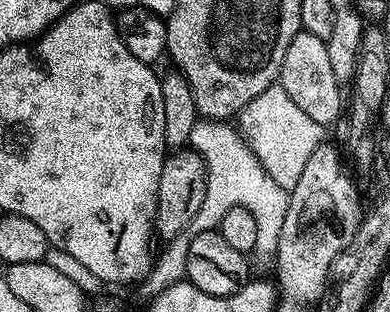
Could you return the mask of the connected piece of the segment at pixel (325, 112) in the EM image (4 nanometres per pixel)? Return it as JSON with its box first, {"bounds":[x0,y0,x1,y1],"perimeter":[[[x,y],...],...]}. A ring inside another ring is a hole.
{"bounds":[278,29,344,128],"perimeter":[[[303,29],[299,30],[296,36],[292,36],[292,44],[288,44],[288,52],[284,52],[284,64],[278,73],[278,82],[284,88],[284,92],[292,96],[292,101],[311,120],[316,120],[316,124],[330,128],[341,114],[343,117],[344,90],[336,80],[336,72],[332,72],[325,38],[312,36],[312,32]]]}

